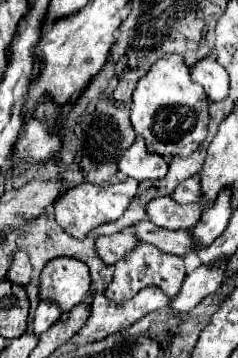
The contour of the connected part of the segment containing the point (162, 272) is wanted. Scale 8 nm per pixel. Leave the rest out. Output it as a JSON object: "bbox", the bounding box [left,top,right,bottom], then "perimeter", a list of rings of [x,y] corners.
{"bbox":[106,246,186,304],"perimeter":[[[136,246],[136,250],[132,250],[132,254],[126,254],[120,262],[116,262],[116,270],[114,270],[114,278],[106,288],[106,298],[110,298],[116,304],[122,304],[126,300],[130,300],[136,292],[140,292],[146,286],[156,286],[160,288],[168,298],[174,298],[180,292],[180,286],[184,282],[186,270],[184,270],[184,262],[180,256],[172,256],[172,254],[164,254],[160,252],[156,246]]]}

